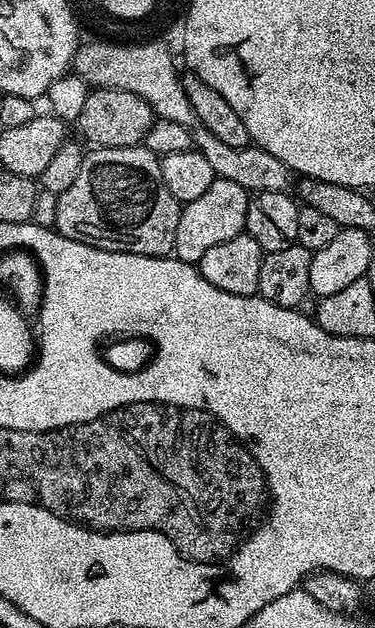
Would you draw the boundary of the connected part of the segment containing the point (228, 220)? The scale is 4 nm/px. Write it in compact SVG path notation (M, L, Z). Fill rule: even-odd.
M215 177L212 187L208 187L204 195L182 205L182 214L176 223L173 256L180 261L196 263L210 248L219 243L228 243L228 239L236 239L236 235L245 230L250 198L251 194L244 187L240 187L240 183Z

